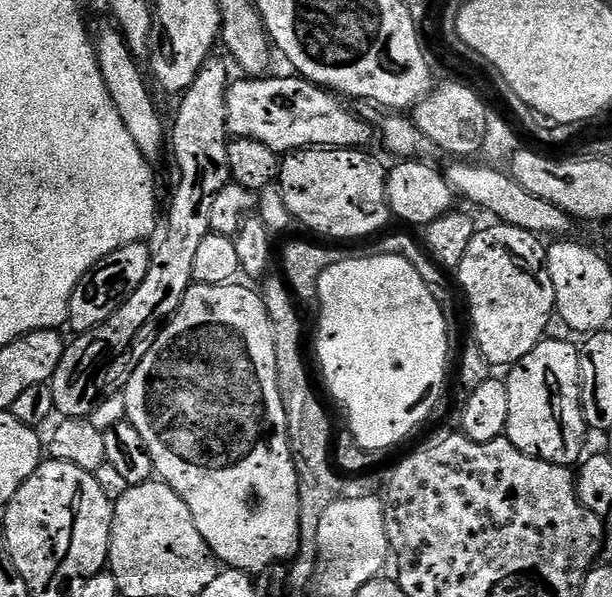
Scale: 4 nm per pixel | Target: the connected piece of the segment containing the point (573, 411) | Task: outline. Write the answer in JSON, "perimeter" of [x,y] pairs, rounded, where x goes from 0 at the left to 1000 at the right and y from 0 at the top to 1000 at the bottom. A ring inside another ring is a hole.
{"perimeter":[[[889,570],[877,576],[877,583],[871,583],[871,590],[864,590],[864,596],[858,596],[851,605],[833,615],[832,625],[827,628],[828,655],[832,657],[832,704],[828,705],[827,732],[851,757],[858,757],[858,764],[871,764],[877,771],[891,771],[905,781],[938,782],[941,776],[954,765],[956,752],[953,745],[959,740],[959,727],[962,729],[962,715],[956,702],[953,702],[953,678],[946,668],[946,580],[938,571],[918,573],[917,570]]]}

